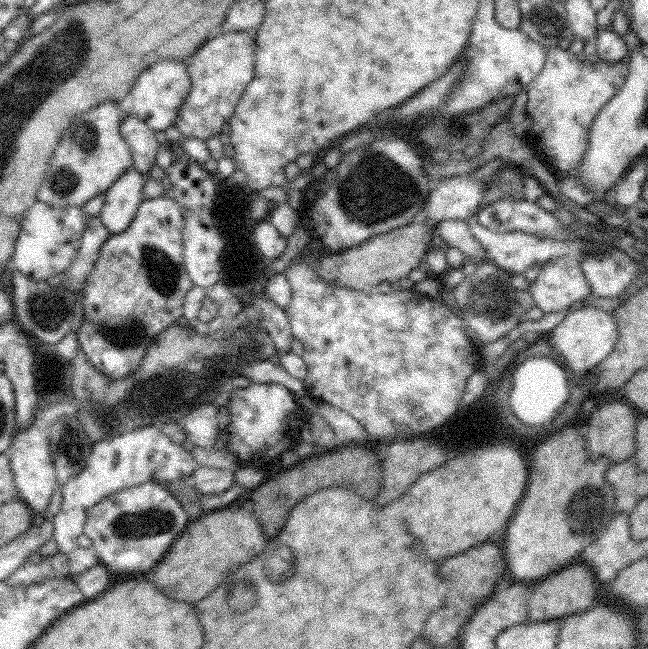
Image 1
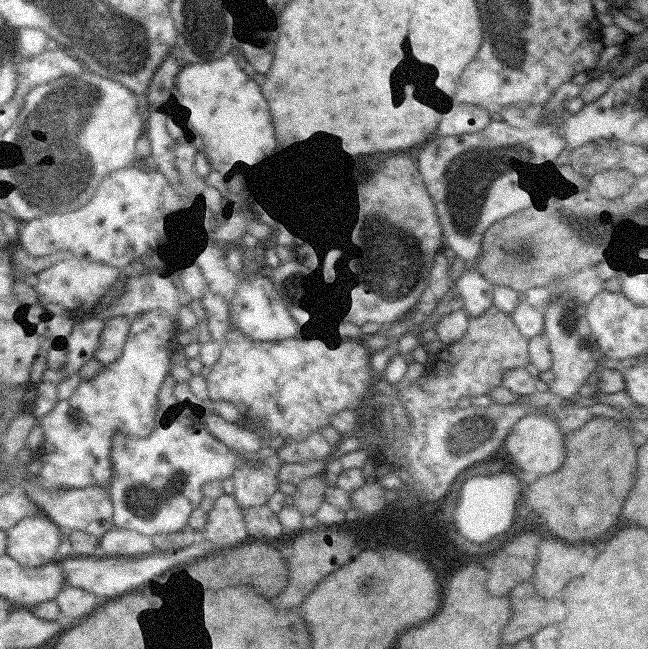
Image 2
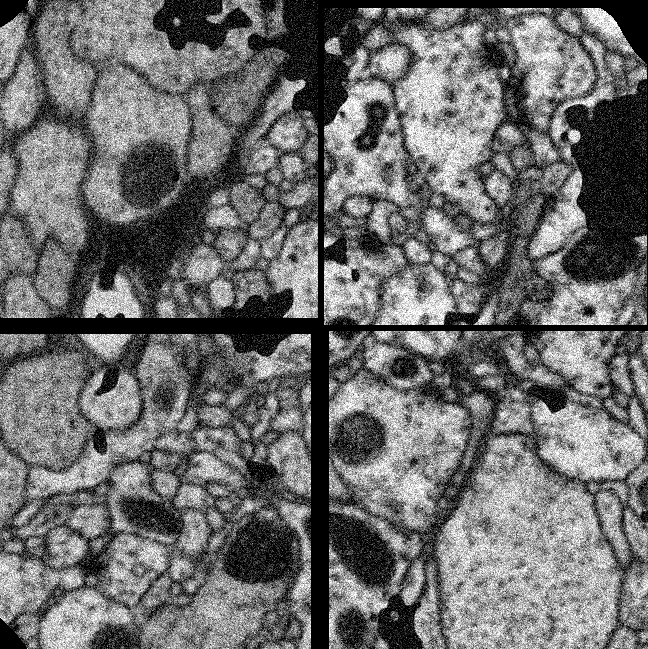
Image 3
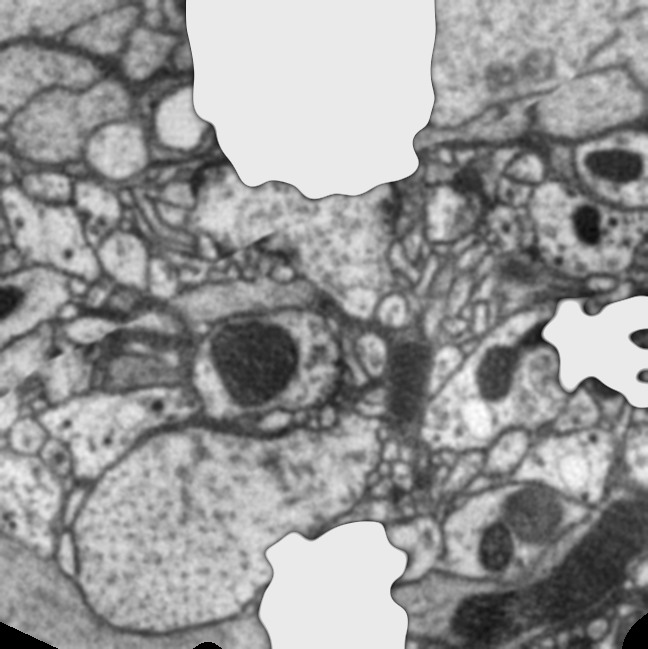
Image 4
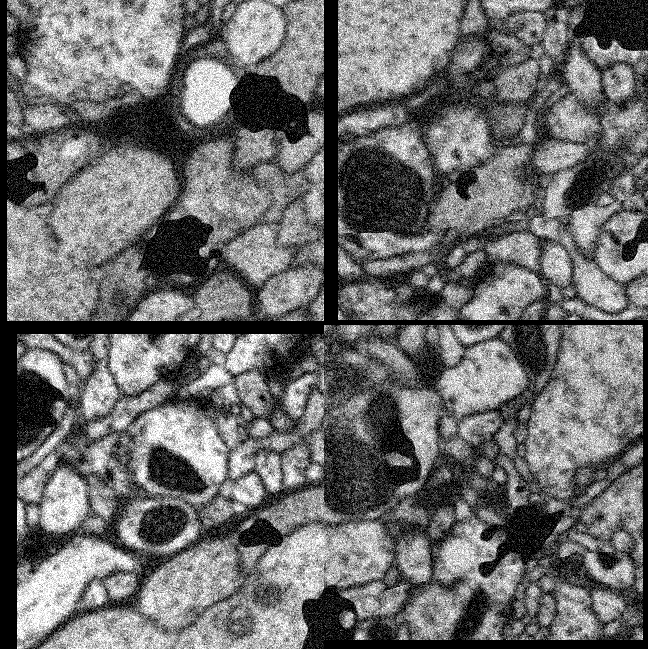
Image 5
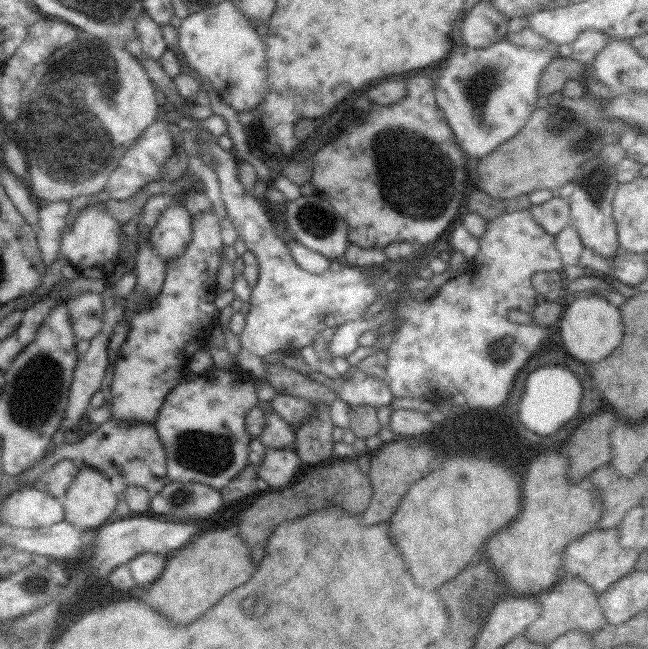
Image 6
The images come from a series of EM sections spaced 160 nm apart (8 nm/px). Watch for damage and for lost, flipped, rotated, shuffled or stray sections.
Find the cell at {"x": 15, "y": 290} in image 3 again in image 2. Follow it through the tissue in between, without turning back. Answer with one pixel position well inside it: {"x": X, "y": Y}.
{"x": 557, "y": 563}

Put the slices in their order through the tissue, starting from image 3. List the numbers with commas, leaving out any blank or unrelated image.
3, 2, 6, 5, 4, 1

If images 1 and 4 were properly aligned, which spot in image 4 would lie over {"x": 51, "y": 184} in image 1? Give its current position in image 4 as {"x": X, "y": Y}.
{"x": 545, "y": 507}

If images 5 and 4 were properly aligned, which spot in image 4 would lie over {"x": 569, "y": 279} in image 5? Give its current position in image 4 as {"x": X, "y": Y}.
{"x": 116, "y": 220}

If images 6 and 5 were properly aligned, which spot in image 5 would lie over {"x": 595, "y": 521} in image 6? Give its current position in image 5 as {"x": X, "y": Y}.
{"x": 233, "y": 231}

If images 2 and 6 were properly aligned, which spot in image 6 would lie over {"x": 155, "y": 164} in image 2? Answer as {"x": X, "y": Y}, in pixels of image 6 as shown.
{"x": 164, "y": 116}

